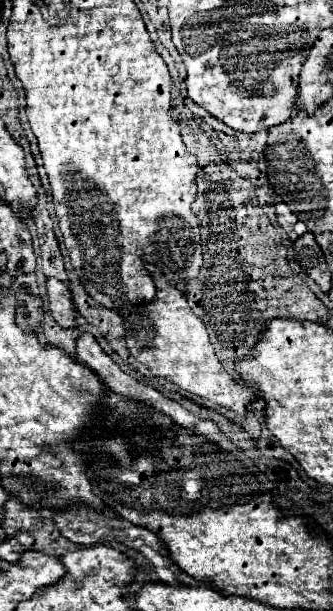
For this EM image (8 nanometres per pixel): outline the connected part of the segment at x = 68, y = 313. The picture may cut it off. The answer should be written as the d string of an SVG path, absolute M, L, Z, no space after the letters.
M49 279L47 291L49 291L49 305L51 305L49 309L51 309L51 315L55 317L55 321L61 327L75 327L77 311L75 311L73 297L71 297L67 283L63 283L59 279Z

